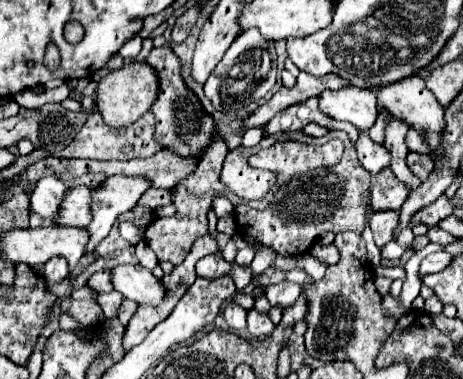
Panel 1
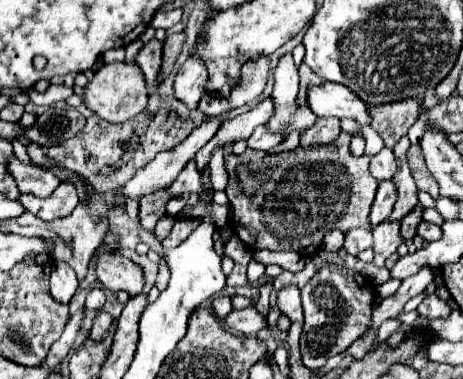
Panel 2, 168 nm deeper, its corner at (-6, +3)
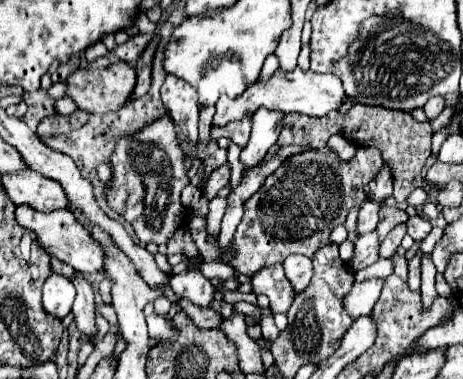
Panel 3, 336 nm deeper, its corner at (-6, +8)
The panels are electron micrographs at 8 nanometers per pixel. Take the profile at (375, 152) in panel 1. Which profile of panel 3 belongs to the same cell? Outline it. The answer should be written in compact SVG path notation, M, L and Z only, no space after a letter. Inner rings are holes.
M384 164L378 172L378 176L374 176L374 180L368 184L370 188L370 194L368 198L370 200L376 200L376 202L384 202L384 198L392 196L392 176L390 176L390 166Z

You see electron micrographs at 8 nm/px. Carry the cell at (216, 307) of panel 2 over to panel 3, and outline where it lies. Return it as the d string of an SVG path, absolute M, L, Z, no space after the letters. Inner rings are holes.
M178 272L170 280L170 288L176 295L176 301L172 303L168 312L168 318L173 318L177 312L177 304L180 300L190 300L192 304L198 304L200 308L208 308L214 300L216 288L210 284L208 278L202 276L202 272Z

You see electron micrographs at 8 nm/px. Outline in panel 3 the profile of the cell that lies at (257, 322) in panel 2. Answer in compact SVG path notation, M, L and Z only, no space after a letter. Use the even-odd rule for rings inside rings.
M182 300L180 308L186 310L186 314L194 320L194 324L198 328L218 328L218 324L222 322L222 314L218 314L212 308L198 308L194 304L190 304L190 300Z

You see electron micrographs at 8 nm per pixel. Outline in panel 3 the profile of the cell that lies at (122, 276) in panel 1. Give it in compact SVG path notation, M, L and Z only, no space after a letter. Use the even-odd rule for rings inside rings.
M22 204L22 206L16 206L16 220L20 226L28 228L28 230L34 230L42 248L50 254L50 256L56 256L58 260L70 264L74 270L80 270L84 274L104 274L104 252L102 252L102 246L90 236L90 232L76 220L76 216L70 212L70 210L54 210L54 212L38 212L34 208L30 208L28 204Z

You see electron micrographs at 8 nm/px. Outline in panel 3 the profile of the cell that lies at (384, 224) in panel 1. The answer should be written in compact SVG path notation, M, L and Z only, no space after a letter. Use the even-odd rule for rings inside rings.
M376 230L362 234L358 238L358 244L354 244L354 258L348 266L352 266L352 270L358 270L358 268L366 268L366 266L374 264L380 258L378 248L380 248L380 240L378 240Z

